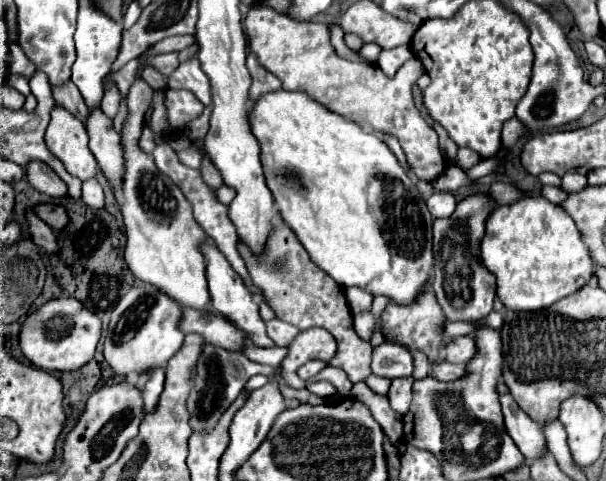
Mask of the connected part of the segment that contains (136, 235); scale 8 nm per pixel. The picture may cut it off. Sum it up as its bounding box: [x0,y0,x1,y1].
[121,80,211,312]

